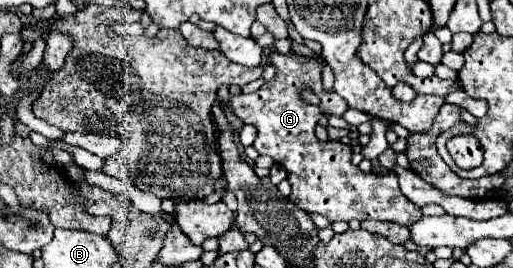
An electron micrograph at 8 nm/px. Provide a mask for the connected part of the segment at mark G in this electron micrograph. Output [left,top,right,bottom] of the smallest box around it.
[230,53,422,225]

